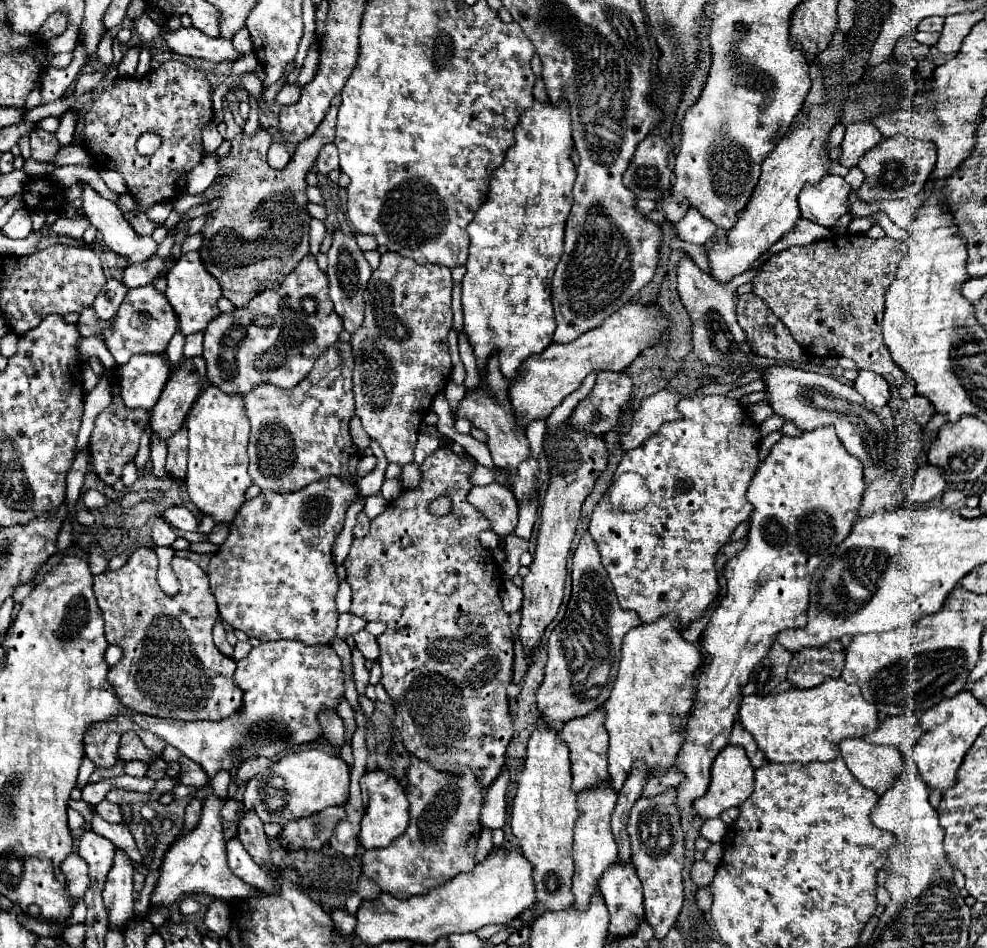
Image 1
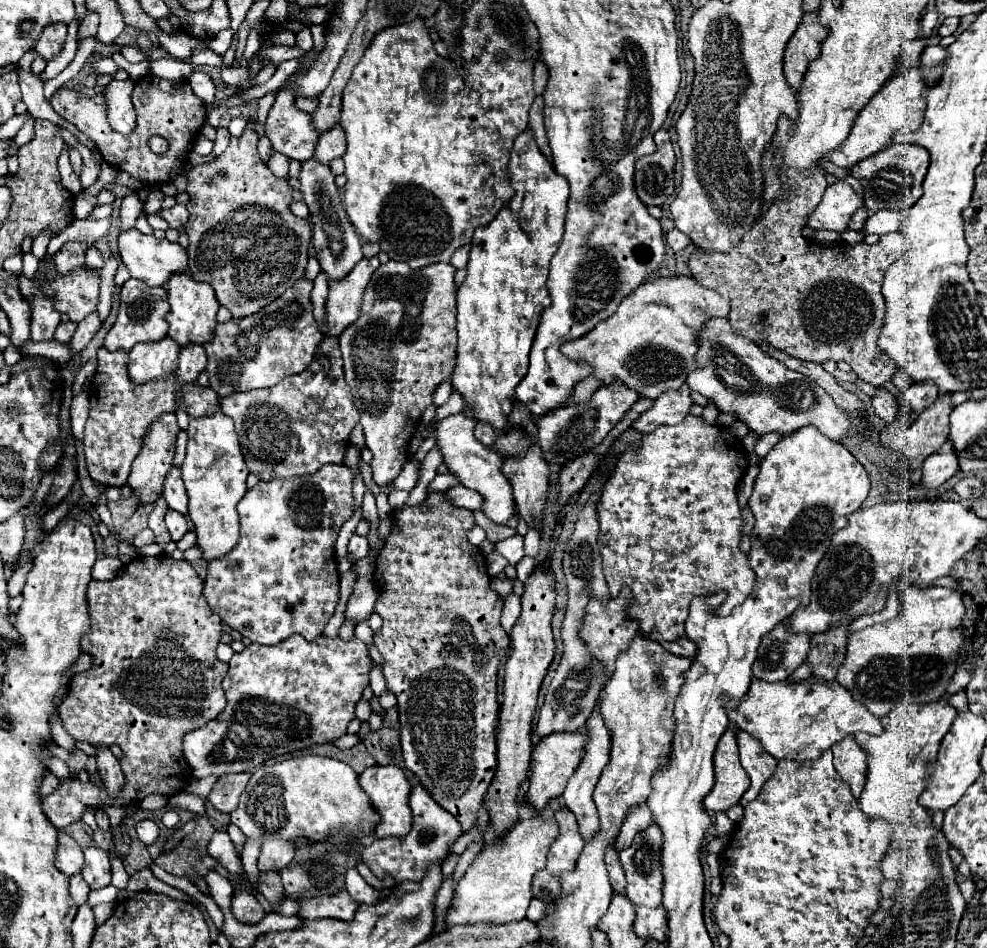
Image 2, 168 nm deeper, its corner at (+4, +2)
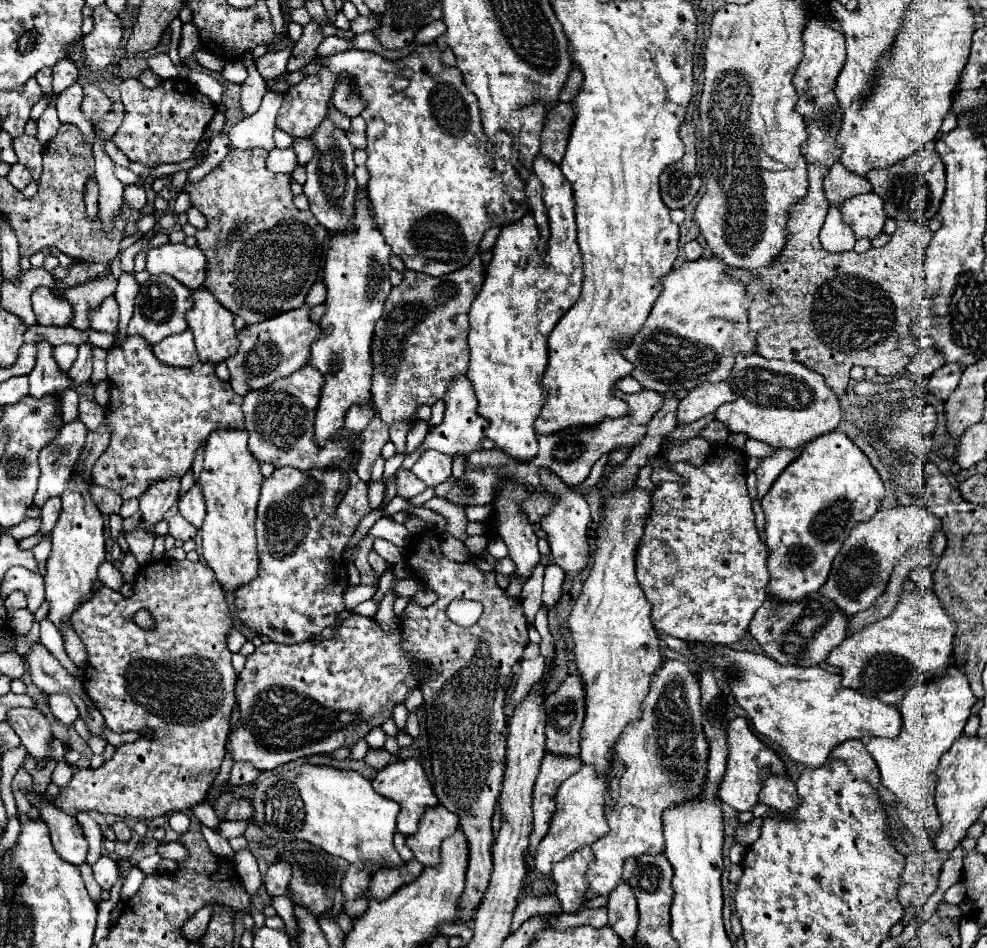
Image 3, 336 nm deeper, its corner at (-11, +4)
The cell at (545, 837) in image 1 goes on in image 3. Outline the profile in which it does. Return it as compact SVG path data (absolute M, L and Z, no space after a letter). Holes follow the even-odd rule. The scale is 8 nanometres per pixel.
M584 847L552 865L552 877L558 883L556 897L564 913L576 913L586 903L588 883L584 881L584 873L592 861L592 849Z

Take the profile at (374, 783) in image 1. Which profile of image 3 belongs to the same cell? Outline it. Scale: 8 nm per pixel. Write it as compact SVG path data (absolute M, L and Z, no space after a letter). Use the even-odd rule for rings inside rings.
M404 759L404 761L396 761L396 763L390 763L386 765L384 769L380 769L372 781L372 787L376 793L396 801L400 805L400 813L398 813L398 831L402 835L412 835L416 829L418 829L418 821L420 817L424 815L424 811L428 807L436 807L438 805L438 799L432 791L432 785L424 773L424 767L416 761L416 759Z

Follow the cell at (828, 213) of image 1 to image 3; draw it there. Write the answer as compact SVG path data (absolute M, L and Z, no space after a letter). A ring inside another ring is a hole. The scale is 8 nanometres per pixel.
M876 193L856 195L848 199L842 205L842 217L846 225L850 225L850 229L854 231L856 239L878 237L888 219L884 213L884 201Z

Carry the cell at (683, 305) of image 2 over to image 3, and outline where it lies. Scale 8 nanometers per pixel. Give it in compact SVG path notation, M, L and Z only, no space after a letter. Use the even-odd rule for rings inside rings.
M718 257L686 261L662 281L664 289L644 327L622 353L634 363L632 377L658 393L690 391L706 381L726 381L738 353L756 353L756 335L748 325L746 285L728 275L728 265Z

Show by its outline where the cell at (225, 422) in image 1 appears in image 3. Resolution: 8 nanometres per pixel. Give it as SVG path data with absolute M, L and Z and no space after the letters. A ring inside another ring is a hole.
M220 429L210 435L204 451L204 469L200 473L198 487L206 501L206 519L200 529L202 535L202 557L214 571L222 591L234 593L240 585L258 575L258 553L256 553L256 503L260 497L262 473L258 461L248 451L248 433L236 429Z

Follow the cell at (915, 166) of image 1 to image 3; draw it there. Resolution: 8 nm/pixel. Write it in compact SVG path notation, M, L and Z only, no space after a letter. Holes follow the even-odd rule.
M926 151L912 153L908 159L888 169L870 171L866 179L872 183L872 191L884 199L886 215L896 221L928 223L940 211L940 201L946 189L946 173L938 153L926 153Z

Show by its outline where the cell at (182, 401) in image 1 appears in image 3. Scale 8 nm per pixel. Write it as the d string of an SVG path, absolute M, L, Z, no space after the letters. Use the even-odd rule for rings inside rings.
M170 477L152 485L140 497L140 513L142 513L142 529L152 533L152 527L164 519L164 513L178 501L180 479Z

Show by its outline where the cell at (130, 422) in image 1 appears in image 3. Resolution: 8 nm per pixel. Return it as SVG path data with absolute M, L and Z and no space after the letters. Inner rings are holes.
M140 335L124 337L108 351L106 373L112 381L112 397L106 407L106 421L112 429L108 449L100 455L92 469L92 483L114 489L124 501L144 495L148 485L164 481L164 477L186 475L192 469L196 449L206 445L212 431L218 429L244 429L242 397L234 393L230 383L220 381L210 363L196 363L192 367L164 365L152 353L152 345Z

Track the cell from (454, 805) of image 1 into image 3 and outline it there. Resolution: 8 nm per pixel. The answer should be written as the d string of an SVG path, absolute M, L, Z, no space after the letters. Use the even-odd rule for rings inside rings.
M438 805L424 813L420 819L418 831L408 835L408 847L414 851L414 857L422 865L440 863L440 843L460 827L458 817L446 807Z

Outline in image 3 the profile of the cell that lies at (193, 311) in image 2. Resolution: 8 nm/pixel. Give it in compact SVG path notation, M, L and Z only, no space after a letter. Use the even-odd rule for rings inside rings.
M206 289L194 291L194 307L192 307L192 311L186 313L186 321L188 321L190 331L194 333L198 359L202 363L218 365L238 351L240 343L238 343L236 329L234 329L234 315L228 313L228 309L224 309L210 291L206 291Z

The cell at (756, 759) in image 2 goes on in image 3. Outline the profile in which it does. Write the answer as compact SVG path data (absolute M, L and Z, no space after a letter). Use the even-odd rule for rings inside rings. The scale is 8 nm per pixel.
M788 775L782 777L768 777L762 791L760 791L760 803L768 805L770 809L776 809L780 813L794 813L794 809L798 809L800 805L800 797L796 793L796 785L792 783L792 779Z

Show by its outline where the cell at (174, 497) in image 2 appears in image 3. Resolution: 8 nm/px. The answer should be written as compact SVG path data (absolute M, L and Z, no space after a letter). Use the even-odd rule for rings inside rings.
M194 485L186 495L180 497L178 509L186 521L190 521L196 529L200 529L204 515L206 515L206 507L204 507L204 497L202 497L198 485Z

